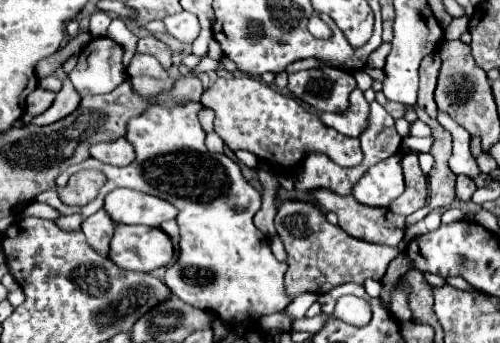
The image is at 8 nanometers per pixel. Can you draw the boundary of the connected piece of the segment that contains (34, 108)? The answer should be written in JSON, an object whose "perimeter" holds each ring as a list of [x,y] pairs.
{"perimeter":[[[36,87],[36,91],[32,91],[32,95],[28,95],[26,99],[26,111],[32,115],[40,115],[54,103],[54,97],[56,95],[52,91]]]}

